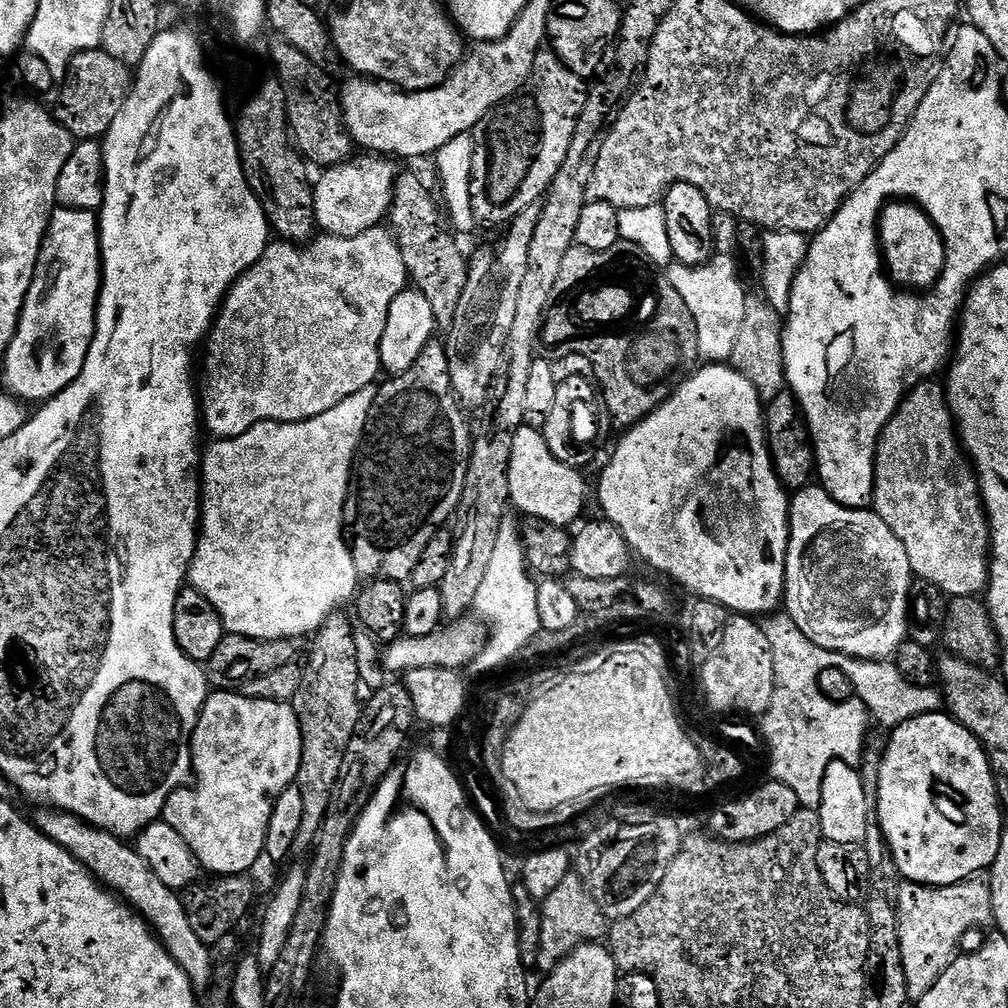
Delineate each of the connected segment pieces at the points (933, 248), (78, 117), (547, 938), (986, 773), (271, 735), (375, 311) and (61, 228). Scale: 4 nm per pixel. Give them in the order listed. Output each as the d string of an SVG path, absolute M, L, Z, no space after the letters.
M916 196L907 202L892 202L880 213L878 235L882 259L893 285L904 290L930 290L938 282L946 262L946 246L936 226L936 216L928 214Z
M103 50L80 53L72 61L66 79L59 85L59 88L61 87L60 97L56 100L56 108L54 107L56 121L77 141L99 141L107 136L110 126L114 126L114 118L118 118L118 110L122 110L122 106L132 90L134 76L133 73L128 72L131 72L129 65L118 62L118 58L114 58Z
M569 874L561 885L542 901L542 946L536 968L541 973L553 972L578 946L603 941L610 931L610 921L602 914L598 902L582 882L579 874Z
M944 710L911 717L889 736L880 757L878 820L901 877L941 888L991 869L1006 830L1005 809L978 738Z
M216 690L209 695L192 735L194 783L170 794L162 817L163 823L174 826L182 834L201 869L217 877L251 873L260 856L262 860L274 802L282 790L293 787L302 758L302 734L291 703L276 698L251 700L240 695L244 694L236 690Z
M379 226L358 234L357 237L336 237L325 234L317 235L301 246L287 242L269 243L262 258L249 272L244 272L236 281L228 295L225 296L220 311L212 327L208 329L206 343L203 345L204 373L198 376L198 399L200 401L200 415L205 429L213 433L213 437L229 440L235 436L246 434L254 426L262 422L278 422L279 424L293 424L314 418L318 414L326 414L326 410L334 410L338 402L350 398L350 394L358 394L358 390L371 388L377 383L376 375L381 375L380 347L382 334L386 330L386 318L390 314L390 306L400 292L409 287L406 262L402 260L402 250L398 246L395 236L387 227Z
M57 207L52 217L48 220L48 233L44 235L44 241L40 247L40 257L36 263L34 270L34 278L30 282L30 290L26 294L26 302L20 311L20 325L16 328L14 338L8 347L6 358L2 362L4 368L4 384L9 396L15 396L21 402L29 402L28 400L40 400L39 402L47 402L53 396L58 395L62 390L66 390L66 386L70 386L78 378L78 374L82 374L82 366L86 362L86 354L92 345L92 339L96 337L96 307L100 304L100 285L102 283L102 261L100 258L100 221L95 211L86 209L70 209Z

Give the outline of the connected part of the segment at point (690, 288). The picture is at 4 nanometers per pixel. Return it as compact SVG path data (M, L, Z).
M716 254L708 263L697 268L675 262L669 264L666 275L670 286L682 294L682 302L686 302L686 306L690 306L690 314L694 314L700 360L731 361L734 341L738 338L738 330L742 330L742 318L746 318L746 306L750 303L750 296L744 293L745 285L738 275L737 261L731 256Z

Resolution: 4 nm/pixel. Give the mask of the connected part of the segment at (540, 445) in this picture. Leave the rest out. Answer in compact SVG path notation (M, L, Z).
M522 427L514 434L514 451L510 453L510 504L515 511L517 508L525 512L525 517L559 528L575 525L584 512L584 480L580 476L583 476L581 469L566 466L550 454L541 429Z

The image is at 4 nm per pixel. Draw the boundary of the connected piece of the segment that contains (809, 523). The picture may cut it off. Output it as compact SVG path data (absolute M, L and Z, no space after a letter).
M823 486L801 488L791 497L788 509L788 553L786 554L786 578L784 579L784 604L786 614L814 642L814 646L822 646L831 652L837 652L841 657L856 656L858 659L891 661L896 652L909 639L908 625L910 623L910 601L914 595L914 577L910 566L910 557L906 554L906 546L898 542L898 534L882 522L882 518L874 510L862 508L847 508L834 498L830 498Z

